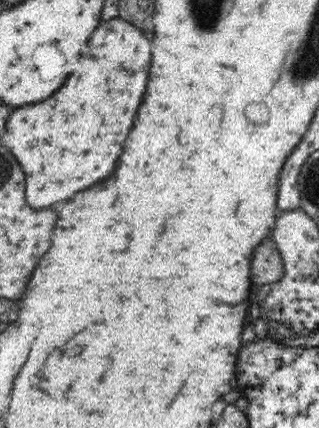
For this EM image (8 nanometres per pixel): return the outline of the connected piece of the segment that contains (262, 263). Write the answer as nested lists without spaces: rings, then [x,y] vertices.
[[[263,238],[262,242],[253,253],[250,267],[250,281],[261,286],[276,282],[284,274],[283,260],[272,238]]]

